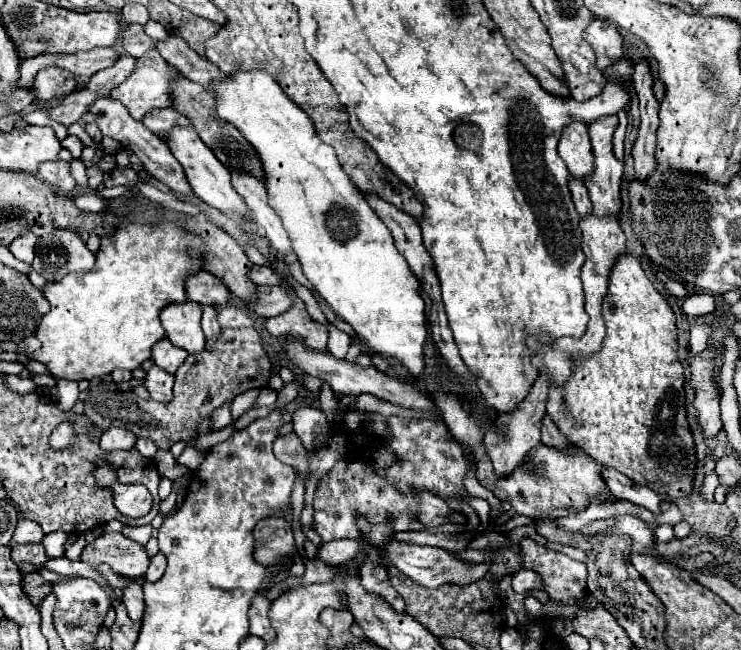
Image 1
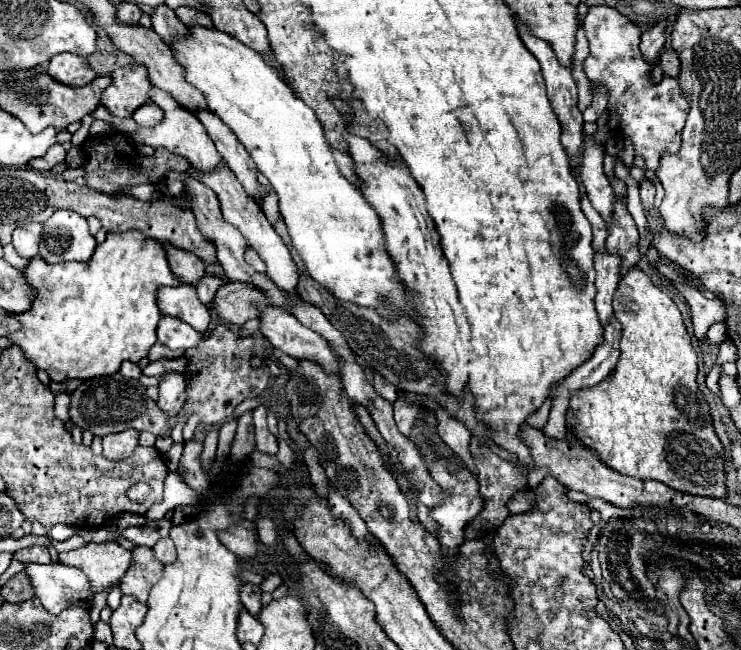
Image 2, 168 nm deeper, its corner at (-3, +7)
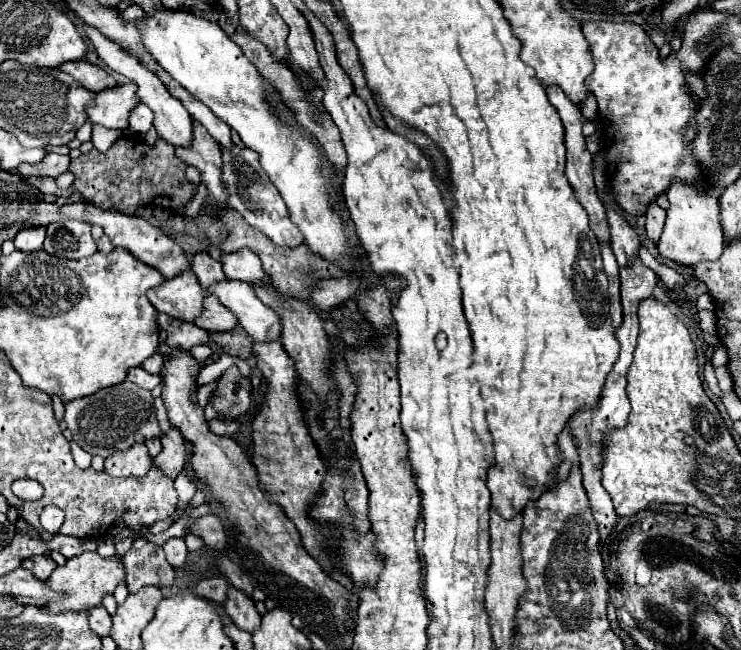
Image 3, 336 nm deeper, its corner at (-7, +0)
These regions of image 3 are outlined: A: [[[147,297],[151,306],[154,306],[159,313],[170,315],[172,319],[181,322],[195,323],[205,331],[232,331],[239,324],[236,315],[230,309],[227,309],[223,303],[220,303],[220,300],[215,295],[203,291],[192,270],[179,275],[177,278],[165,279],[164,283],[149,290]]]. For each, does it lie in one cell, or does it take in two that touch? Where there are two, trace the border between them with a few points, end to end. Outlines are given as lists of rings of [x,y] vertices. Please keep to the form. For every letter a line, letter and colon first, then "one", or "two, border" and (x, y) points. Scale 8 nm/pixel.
A: two, border (206, 293), (202, 302), (203, 308), (195, 322)

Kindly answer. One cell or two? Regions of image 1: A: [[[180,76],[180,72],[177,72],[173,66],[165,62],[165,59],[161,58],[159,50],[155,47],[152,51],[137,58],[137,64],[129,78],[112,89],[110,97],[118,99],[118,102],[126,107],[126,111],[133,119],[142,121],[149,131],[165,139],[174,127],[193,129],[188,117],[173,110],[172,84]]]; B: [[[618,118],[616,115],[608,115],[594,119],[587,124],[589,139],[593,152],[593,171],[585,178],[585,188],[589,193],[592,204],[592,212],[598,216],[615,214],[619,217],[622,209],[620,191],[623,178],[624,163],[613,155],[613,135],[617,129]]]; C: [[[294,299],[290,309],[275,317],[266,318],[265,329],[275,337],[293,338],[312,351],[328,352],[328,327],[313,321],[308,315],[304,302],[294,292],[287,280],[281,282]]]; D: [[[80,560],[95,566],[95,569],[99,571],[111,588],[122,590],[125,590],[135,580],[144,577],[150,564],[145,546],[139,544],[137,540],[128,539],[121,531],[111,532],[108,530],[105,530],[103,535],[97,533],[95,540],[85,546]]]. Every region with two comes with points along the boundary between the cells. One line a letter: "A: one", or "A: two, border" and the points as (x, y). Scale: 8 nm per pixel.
A: two, border (172, 106), (151, 110), (141, 120)
B: one
C: one
D: two, border (95, 566), (104, 562), (115, 573), (122, 574), (134, 581)

